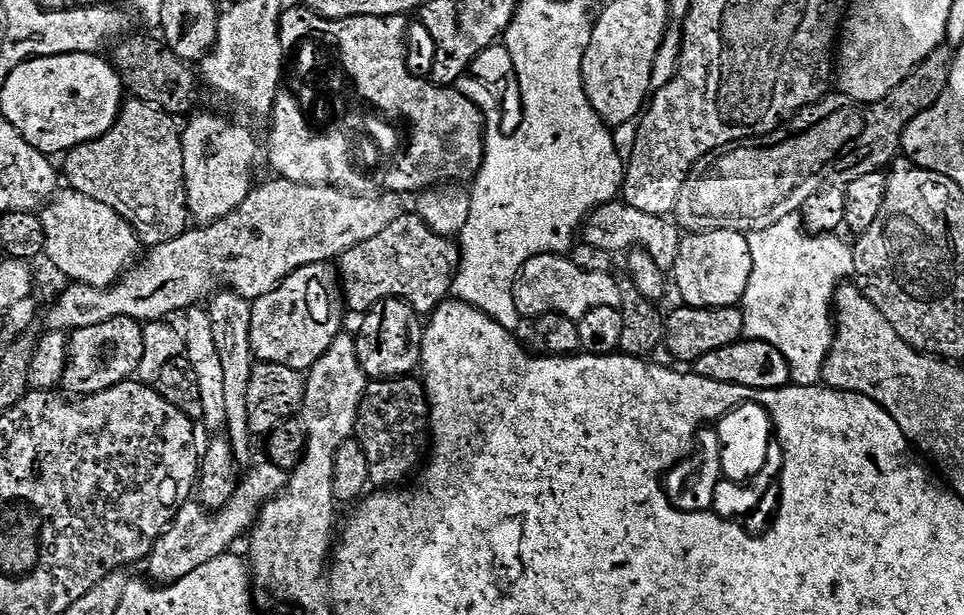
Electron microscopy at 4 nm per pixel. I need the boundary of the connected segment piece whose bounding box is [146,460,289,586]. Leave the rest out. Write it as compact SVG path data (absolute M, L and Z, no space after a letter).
M267 460L261 462L239 481L230 502L222 509L208 511L196 500L188 501L179 508L171 525L156 539L146 562L151 576L149 579L153 583L167 586L186 578L186 575L194 573L207 562L225 555L231 549L229 547L251 529L260 509L284 491L289 478L287 471Z

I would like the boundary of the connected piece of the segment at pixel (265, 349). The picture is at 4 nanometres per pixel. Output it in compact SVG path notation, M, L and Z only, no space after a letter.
M311 264L294 270L286 279L270 290L264 297L251 301L252 317L250 318L250 342L252 355L257 361L278 366L290 366L294 370L307 373L308 369L330 350L337 336L341 335L340 320L336 317L336 304L332 299L338 296L338 276L331 272L328 264Z

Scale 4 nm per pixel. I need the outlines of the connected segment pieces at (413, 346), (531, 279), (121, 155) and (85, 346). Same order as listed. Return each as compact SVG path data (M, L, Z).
M393 298L373 306L361 320L364 321L360 332L355 333L358 362L373 381L407 377L420 368L425 329L421 313L415 312L404 300Z
M564 254L535 256L516 276L514 306L522 318L553 312L578 322L590 314L590 310L598 310L598 306L620 308L623 305L624 296L614 277L612 274L589 274L586 270L578 270L572 259Z
M132 98L123 105L120 117L114 122L114 126L106 133L106 135L99 136L98 139L91 140L85 144L79 144L77 148L70 149L70 151L68 151L68 153L63 157L64 168L62 164L62 176L63 179L64 176L68 179L67 187L78 194L86 194L86 198L94 198L94 202L102 202L102 206L110 206L110 210L117 212L117 214L135 230L137 236L140 238L141 245L144 246L165 244L166 242L170 242L171 240L178 238L190 228L186 182L184 180L184 163L182 162L182 142L180 141L182 132L178 127L178 124L176 128L176 124L177 121L160 108L155 108L146 102Z
M119 316L94 326L78 328L68 342L68 365L64 371L63 391L72 398L93 396L110 386L131 380L140 371L144 353L144 329L141 321Z

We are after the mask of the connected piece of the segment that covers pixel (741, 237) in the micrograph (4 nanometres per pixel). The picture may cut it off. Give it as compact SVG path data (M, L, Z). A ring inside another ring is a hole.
M726 229L693 232L681 242L674 269L674 288L690 308L735 308L744 299L751 269L752 251L745 233Z

